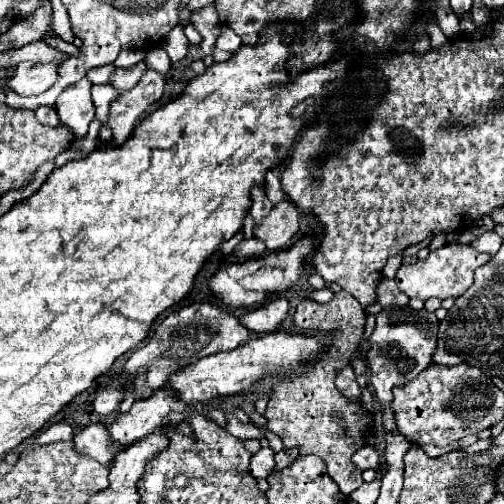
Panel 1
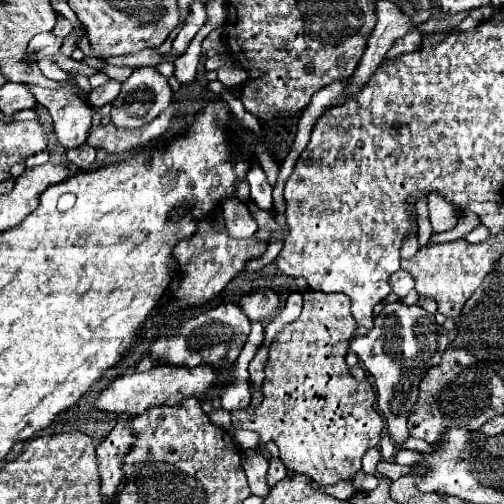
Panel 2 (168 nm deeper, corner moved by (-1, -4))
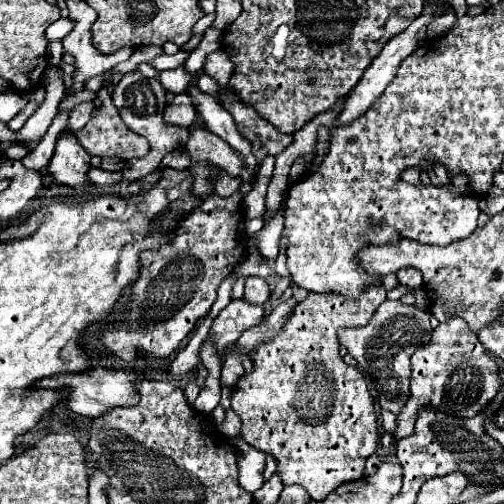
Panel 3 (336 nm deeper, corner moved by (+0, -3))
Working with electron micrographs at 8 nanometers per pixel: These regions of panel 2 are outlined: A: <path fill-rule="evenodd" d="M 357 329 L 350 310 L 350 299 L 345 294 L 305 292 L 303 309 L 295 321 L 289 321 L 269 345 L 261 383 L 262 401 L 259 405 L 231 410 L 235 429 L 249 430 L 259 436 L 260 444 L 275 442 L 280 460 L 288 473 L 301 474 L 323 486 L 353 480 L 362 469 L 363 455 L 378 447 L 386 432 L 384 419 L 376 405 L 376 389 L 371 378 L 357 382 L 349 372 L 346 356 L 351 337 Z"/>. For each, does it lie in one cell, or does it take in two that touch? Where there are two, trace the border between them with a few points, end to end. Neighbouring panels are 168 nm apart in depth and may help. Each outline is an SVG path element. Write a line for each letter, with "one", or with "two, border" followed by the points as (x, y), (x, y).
A: one

